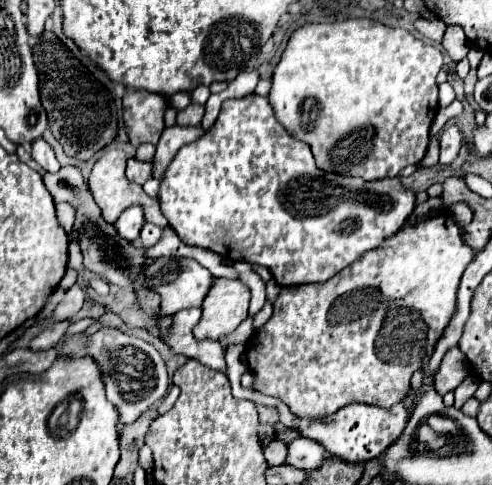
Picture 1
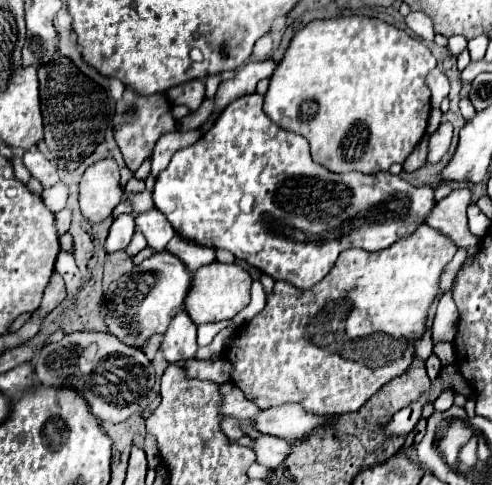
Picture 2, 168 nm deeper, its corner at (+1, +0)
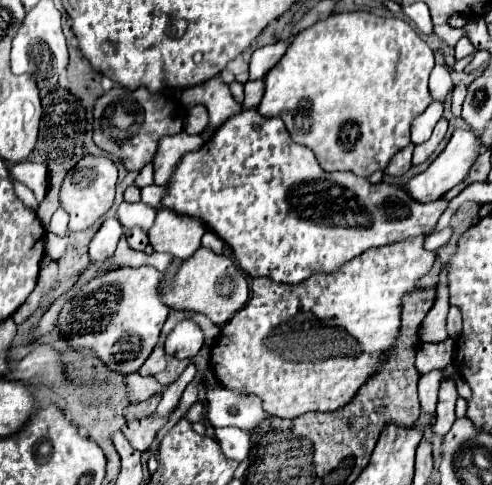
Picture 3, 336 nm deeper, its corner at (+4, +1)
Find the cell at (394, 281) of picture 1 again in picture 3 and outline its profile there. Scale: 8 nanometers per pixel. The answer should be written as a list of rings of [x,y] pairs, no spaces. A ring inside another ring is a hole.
[[[415,236],[371,248],[343,264],[337,272],[313,274],[299,286],[283,286],[271,278],[255,278],[247,306],[225,324],[211,348],[211,368],[219,382],[229,390],[259,396],[263,408],[279,418],[297,418],[307,412],[333,412],[347,406],[395,348],[401,330],[401,302],[419,286],[421,278],[437,260],[439,250],[427,250],[425,238],[427,236]]]

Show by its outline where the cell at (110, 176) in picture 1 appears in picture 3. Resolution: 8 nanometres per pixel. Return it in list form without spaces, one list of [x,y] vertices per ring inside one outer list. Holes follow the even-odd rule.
[[[89,156],[83,160],[85,164],[81,168],[71,170],[65,176],[65,182],[61,186],[61,204],[69,212],[69,230],[85,230],[89,228],[97,218],[101,218],[111,206],[115,198],[115,180],[117,180],[117,166],[109,158],[95,158]]]

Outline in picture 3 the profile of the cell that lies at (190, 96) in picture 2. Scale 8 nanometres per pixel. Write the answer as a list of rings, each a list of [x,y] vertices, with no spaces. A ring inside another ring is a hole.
[[[197,104],[189,110],[185,132],[187,134],[199,134],[205,130],[205,126],[207,126],[207,108],[203,104]]]

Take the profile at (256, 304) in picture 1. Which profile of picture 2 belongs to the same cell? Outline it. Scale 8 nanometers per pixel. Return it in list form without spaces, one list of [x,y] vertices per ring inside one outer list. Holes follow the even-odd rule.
[[[254,281],[254,283],[252,283],[252,301],[250,301],[250,305],[248,305],[244,311],[240,311],[234,319],[230,319],[228,323],[244,325],[244,323],[250,321],[254,315],[258,315],[258,313],[264,309],[264,305],[266,305],[266,293],[264,293],[260,281]]]

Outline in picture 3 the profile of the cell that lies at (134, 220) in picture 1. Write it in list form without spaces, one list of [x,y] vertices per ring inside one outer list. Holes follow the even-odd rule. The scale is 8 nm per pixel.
[[[107,218],[103,222],[103,226],[99,228],[99,232],[95,234],[95,238],[91,240],[91,244],[89,244],[91,260],[109,258],[115,252],[123,234],[125,234],[125,228],[121,226],[119,218]]]

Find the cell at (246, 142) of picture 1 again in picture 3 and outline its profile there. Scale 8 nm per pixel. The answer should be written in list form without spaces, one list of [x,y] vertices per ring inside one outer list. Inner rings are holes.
[[[249,108],[243,110],[235,116],[231,116],[229,120],[225,120],[215,134],[199,148],[193,152],[183,154],[183,158],[177,162],[167,186],[165,186],[165,196],[161,200],[161,208],[163,210],[171,210],[175,214],[181,216],[191,216],[201,220],[209,230],[213,230],[213,234],[217,234],[223,242],[227,242],[235,254],[235,260],[239,262],[239,266],[249,274],[249,276],[267,276],[273,278],[275,282],[283,282],[283,284],[301,284],[303,280],[307,280],[309,276],[317,274],[317,272],[335,272],[339,270],[345,262],[349,262],[351,258],[363,254],[369,248],[377,248],[377,246],[385,246],[385,244],[393,244],[399,242],[403,238],[411,238],[411,236],[419,236],[419,234],[431,234],[439,216],[443,214],[443,210],[447,208],[447,200],[439,198],[435,202],[417,202],[411,194],[407,194],[405,188],[401,186],[393,186],[393,184],[371,184],[367,178],[357,176],[353,172],[325,172],[321,170],[321,166],[317,164],[315,156],[311,150],[307,150],[305,146],[299,146],[291,140],[285,124],[281,118],[265,118],[257,112],[257,108]]]

